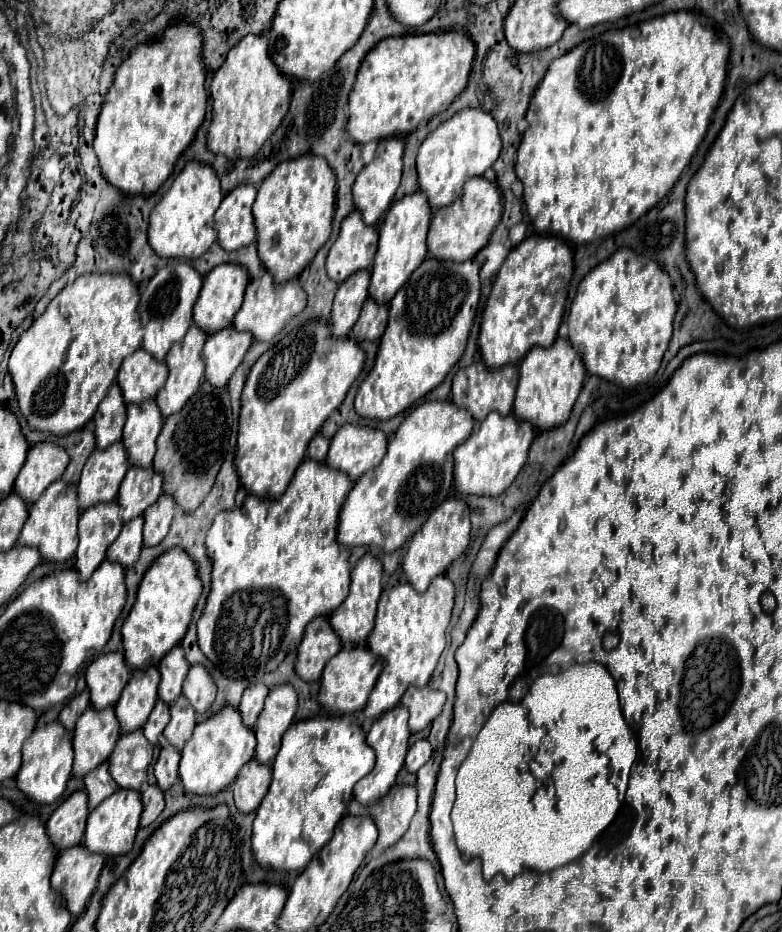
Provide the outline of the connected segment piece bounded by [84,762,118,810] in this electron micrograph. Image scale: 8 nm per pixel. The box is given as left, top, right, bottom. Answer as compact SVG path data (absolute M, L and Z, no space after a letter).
M102 762L96 770L92 770L90 774L84 776L84 786L86 786L86 792L88 792L88 806L90 810L96 808L104 798L108 798L108 794L114 794L118 790L114 778L110 776L110 770L108 770L108 762Z

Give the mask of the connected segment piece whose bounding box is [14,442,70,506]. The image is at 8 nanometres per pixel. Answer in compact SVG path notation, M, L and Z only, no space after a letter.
M54 442L34 444L28 450L26 464L16 478L14 492L22 496L28 506L34 504L38 496L44 492L44 488L64 474L68 460L70 458L66 450Z

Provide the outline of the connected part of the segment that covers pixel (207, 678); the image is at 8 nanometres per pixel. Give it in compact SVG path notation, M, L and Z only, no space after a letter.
M190 666L190 672L184 680L182 694L196 708L196 712L206 712L216 698L216 684L204 666Z

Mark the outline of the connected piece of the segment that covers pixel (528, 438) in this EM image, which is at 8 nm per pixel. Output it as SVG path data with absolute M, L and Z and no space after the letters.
M488 414L488 418L478 426L478 430L468 438L468 442L460 444L454 450L456 492L460 496L498 496L500 492L504 492L524 466L532 440L534 430L532 426L528 426L528 422L518 420L514 414Z

